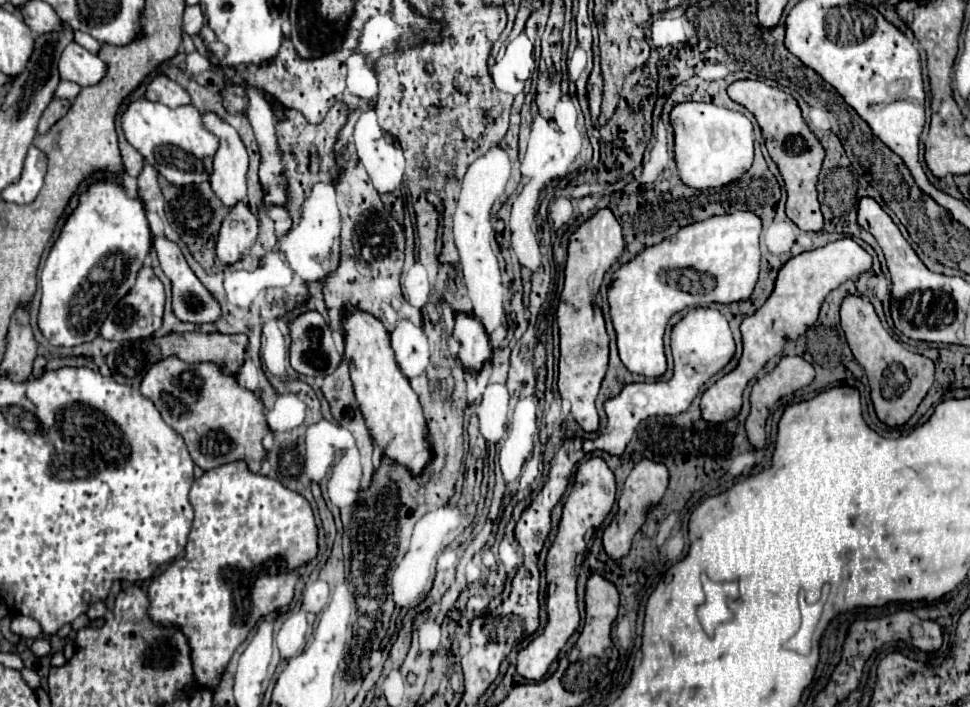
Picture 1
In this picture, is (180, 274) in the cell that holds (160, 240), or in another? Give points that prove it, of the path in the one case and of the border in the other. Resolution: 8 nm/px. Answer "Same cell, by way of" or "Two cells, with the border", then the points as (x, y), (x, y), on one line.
Same cell, by way of (163, 257)

